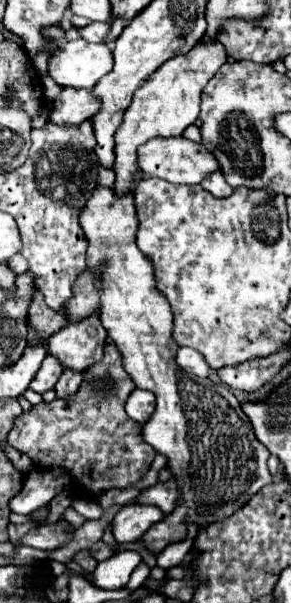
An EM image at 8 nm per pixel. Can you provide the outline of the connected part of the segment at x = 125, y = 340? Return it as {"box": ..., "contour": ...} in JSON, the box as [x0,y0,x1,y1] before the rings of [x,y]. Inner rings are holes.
{"box":[80,187,272,553],"contour":[[[96,187],[96,193],[88,199],[86,207],[80,215],[80,227],[88,239],[88,251],[86,251],[86,263],[88,269],[96,277],[96,285],[100,289],[100,319],[104,329],[108,331],[108,337],[118,345],[122,357],[124,357],[124,369],[140,389],[148,389],[156,395],[156,411],[152,417],[144,423],[144,441],[148,441],[158,453],[168,457],[168,467],[174,473],[174,479],[180,487],[180,501],[176,509],[164,517],[164,521],[154,523],[140,541],[146,545],[150,553],[160,553],[168,543],[176,543],[186,539],[186,527],[184,521],[196,521],[204,527],[212,521],[220,521],[234,513],[234,509],[240,509],[254,493],[258,493],[264,485],[272,481],[272,475],[268,471],[268,457],[270,451],[256,439],[250,419],[240,409],[238,399],[232,395],[230,389],[226,389],[220,383],[214,383],[212,379],[200,379],[190,377],[188,373],[182,373],[174,361],[174,353],[178,345],[172,339],[172,311],[158,293],[156,281],[154,281],[154,265],[150,265],[150,259],[144,257],[144,253],[136,245],[136,231],[138,231],[138,217],[134,207],[132,193],[126,193],[118,197],[108,187]]]}

